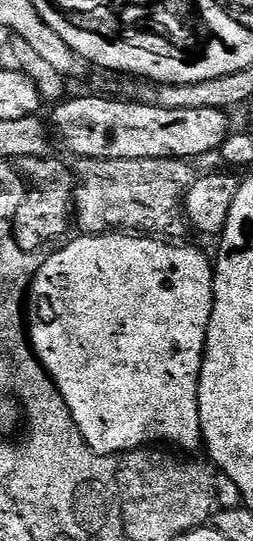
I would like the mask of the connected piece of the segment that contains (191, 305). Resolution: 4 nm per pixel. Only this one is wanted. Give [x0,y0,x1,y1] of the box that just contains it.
[29,233,215,456]

